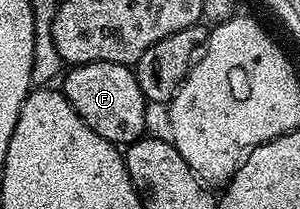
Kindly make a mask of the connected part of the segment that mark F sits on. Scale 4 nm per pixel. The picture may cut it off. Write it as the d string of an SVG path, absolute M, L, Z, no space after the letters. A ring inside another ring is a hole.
M92 62L71 67L67 72L64 76L66 81L60 84L60 90L68 98L76 114L84 118L84 122L93 132L100 134L100 138L112 142L115 146L129 146L142 139L147 131L148 101L137 75L127 65Z

